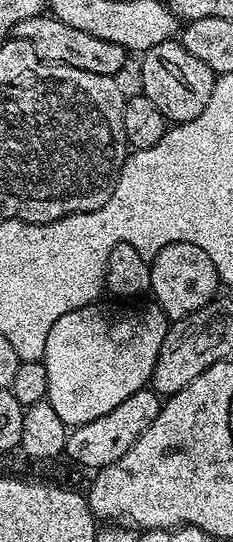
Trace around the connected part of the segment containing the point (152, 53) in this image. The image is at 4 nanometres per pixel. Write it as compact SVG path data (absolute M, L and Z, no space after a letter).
M176 39L165 40L159 46L150 48L140 57L141 88L140 91L163 113L166 121L173 124L186 124L199 114L203 106L211 102L211 90L215 83L215 74L195 54L191 54Z

